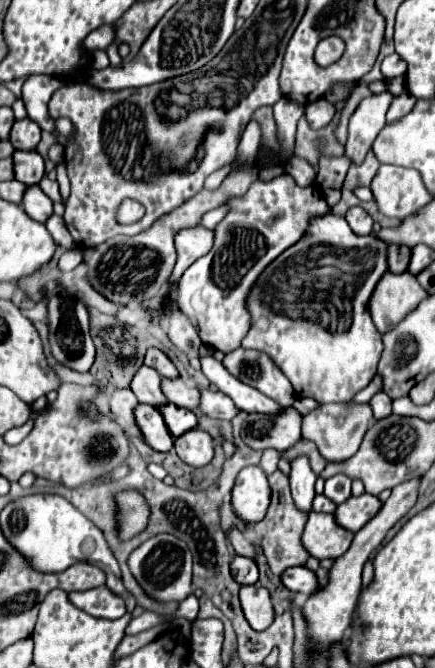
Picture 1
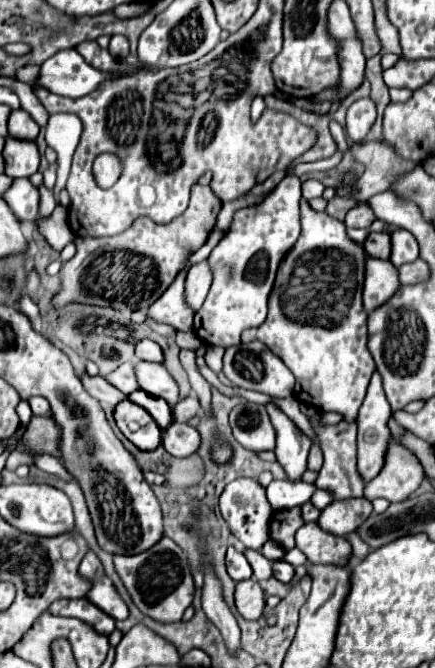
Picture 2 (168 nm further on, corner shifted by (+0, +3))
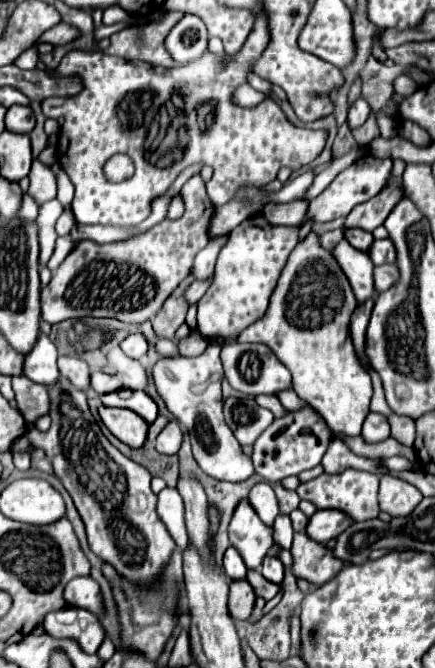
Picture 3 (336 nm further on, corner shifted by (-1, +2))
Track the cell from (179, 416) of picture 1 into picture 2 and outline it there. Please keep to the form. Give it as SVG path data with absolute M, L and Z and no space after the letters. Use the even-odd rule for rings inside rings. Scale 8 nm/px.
M135 391L135 393L131 393L131 397L127 397L127 399L131 399L131 401L137 403L137 405L141 405L143 409L147 409L147 411L151 413L151 417L157 421L157 425L159 425L163 431L173 423L173 411L171 411L171 407L167 405L167 401L163 401L163 399L159 399L159 397L151 397L151 395L143 393L143 391Z

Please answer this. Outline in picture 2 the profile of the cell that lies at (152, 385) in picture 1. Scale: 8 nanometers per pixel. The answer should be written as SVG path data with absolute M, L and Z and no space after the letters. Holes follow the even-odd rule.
M123 363L119 369L115 369L115 373L105 377L111 385L115 385L119 391L123 391L125 395L131 395L133 391L139 391L139 383L135 377L135 365L133 363Z

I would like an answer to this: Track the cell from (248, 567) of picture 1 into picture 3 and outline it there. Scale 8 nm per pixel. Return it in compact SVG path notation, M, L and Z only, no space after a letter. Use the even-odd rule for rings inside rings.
M232 546L224 554L224 570L232 580L240 580L246 576L246 566L244 566L240 554Z

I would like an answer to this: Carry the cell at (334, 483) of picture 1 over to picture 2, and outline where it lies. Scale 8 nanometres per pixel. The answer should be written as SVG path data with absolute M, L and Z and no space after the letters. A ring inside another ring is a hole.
M317 489L317 491L313 493L311 501L313 501L313 505L315 505L315 507L325 509L325 507L327 507L327 505L333 501L333 493L331 493L329 489Z

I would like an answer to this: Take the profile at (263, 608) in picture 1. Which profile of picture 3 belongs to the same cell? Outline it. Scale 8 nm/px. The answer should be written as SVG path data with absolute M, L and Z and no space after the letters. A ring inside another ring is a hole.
M232 580L230 582L230 596L228 596L228 610L234 620L248 620L254 608L254 590L246 580Z

